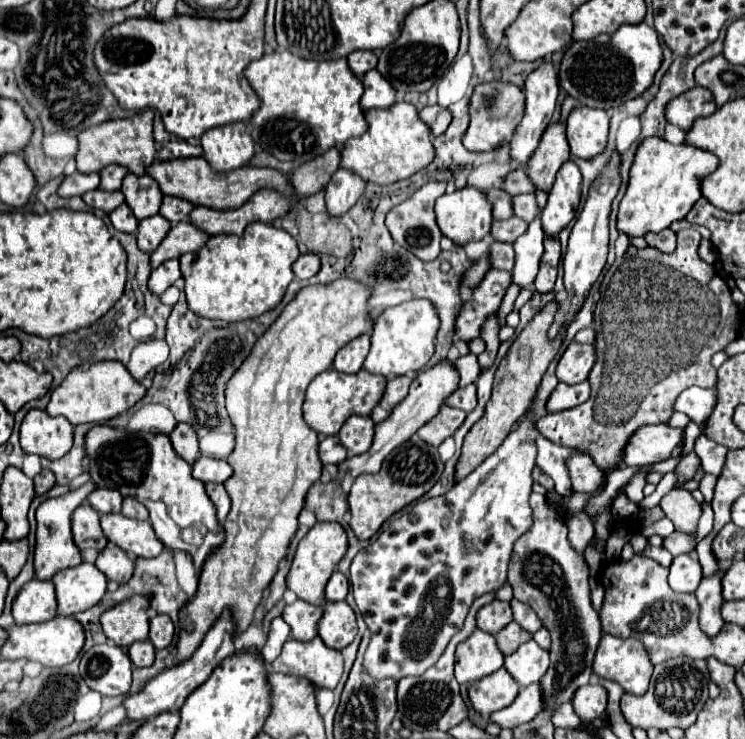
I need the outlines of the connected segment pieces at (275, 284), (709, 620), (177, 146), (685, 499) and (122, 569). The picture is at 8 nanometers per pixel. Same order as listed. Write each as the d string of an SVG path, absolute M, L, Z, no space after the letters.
M251 222L241 236L217 234L191 256L181 256L181 274L191 312L211 320L237 322L261 316L275 308L293 280L291 264L297 260L299 248L293 236L265 222Z
M715 574L709 578L703 578L699 588L695 590L695 596L699 600L699 626L707 636L717 636L723 628L723 618L721 618L721 576Z
M173 138L167 144L163 144L163 148L157 152L157 160L165 162L165 160L175 160L175 158L189 158L189 156L201 156L201 146L195 146L191 142Z
M673 490L661 500L665 516L675 524L675 530L685 534L697 532L697 520L701 516L699 502L687 490Z
M111 542L99 552L95 566L107 576L107 580L117 584L125 584L133 576L133 560Z

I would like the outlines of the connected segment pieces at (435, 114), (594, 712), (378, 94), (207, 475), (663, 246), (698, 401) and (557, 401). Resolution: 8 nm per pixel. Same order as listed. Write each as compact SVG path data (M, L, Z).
M437 104L423 108L423 110L419 112L419 118L421 118L423 122L427 122L427 126L429 126L429 130L431 130L433 136L443 134L443 132L447 130L449 122L451 122L449 110L447 110L447 108L441 108L441 106L437 106Z
M587 684L575 692L571 704L583 722L593 722L605 714L607 690L601 684Z
M369 70L363 76L363 86L365 86L365 92L361 96L361 108L363 110L393 106L395 90L391 88L391 84L377 70Z
M201 456L193 464L193 476L197 480L201 480L201 482L217 482L217 484L223 484L231 474L233 474L233 470L231 470L231 466L225 460Z
M663 230L663 232L647 232L645 240L649 246L661 250L661 252L673 252L675 250L675 232L673 230Z
M691 386L683 390L675 402L675 410L687 414L703 432L707 426L707 416L711 416L711 408L715 408L715 386L699 388Z
M583 380L579 384L557 384L557 388L551 392L549 400L547 400L547 412L561 412L567 408L575 408L579 404L583 404L589 398L589 382Z

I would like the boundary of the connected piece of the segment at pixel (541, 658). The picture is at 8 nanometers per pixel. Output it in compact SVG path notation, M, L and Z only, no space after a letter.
M529 640L519 646L517 652L505 656L505 668L521 686L539 682L549 668L549 650L539 648L535 640Z

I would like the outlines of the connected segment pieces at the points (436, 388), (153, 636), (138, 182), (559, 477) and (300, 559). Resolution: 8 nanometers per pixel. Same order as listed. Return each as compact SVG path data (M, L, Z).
M439 362L439 364L435 364L433 368L423 370L423 372L413 380L407 398L395 406L395 410L391 412L391 416L389 416L385 422L377 424L377 432L375 432L375 440L373 440L371 448L369 448L365 454L361 454L361 456L349 456L345 462L339 464L339 468L351 472L353 476L367 474L367 472L369 472L369 474L379 472L383 458L385 458L393 448L397 448L399 444L403 444L405 440L409 440L425 422L429 422L429 420L439 412L439 406L443 404L443 400L445 400L449 394L455 392L457 382L459 382L457 370L455 370L453 364L449 364L449 362Z
M155 614L151 618L151 630L149 630L149 640L151 644L157 648L157 650L163 650L171 644L173 640L173 634L175 634L175 626L171 622L169 616L163 616L163 614Z
M129 172L123 178L121 192L125 194L125 202L129 204L129 208L133 210L133 214L139 220L155 216L159 212L163 192L151 176L147 176L147 174L145 176L135 176L135 174Z
M543 436L535 438L535 446L537 446L537 466L553 478L555 490L561 496L569 496L571 494L571 482L567 476L565 458L569 458L573 454L573 450L557 446Z
M317 522L303 536L303 540L297 546L291 570L287 574L287 588L291 588L301 600L319 606L323 602L325 584L345 554L347 554L347 534L345 534L343 526L335 524L335 522L331 522L331 524L319 524Z

